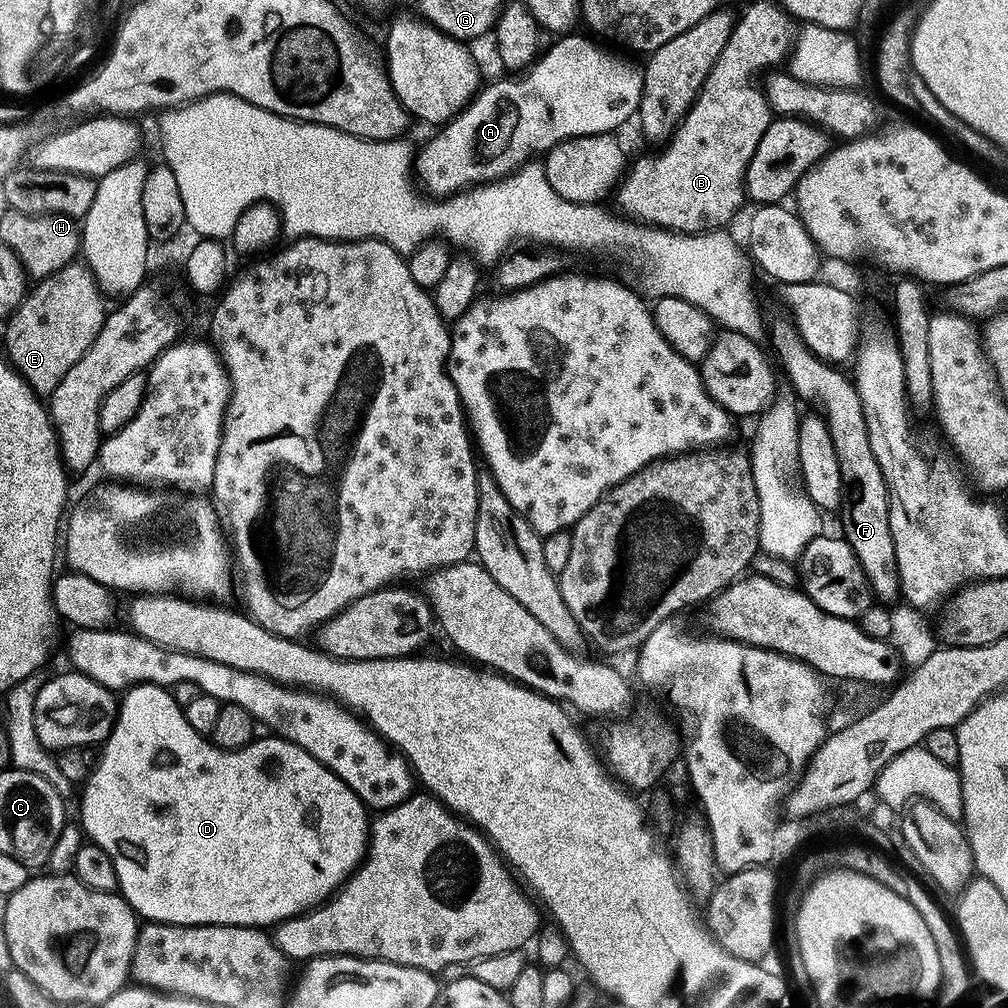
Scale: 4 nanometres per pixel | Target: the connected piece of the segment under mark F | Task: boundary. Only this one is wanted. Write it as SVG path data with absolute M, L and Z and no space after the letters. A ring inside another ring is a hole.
M775 319L773 339L781 349L781 359L790 377L793 393L801 400L816 401L830 426L831 442L839 460L838 483L842 511L836 517L834 536L849 548L856 569L859 603L870 612L878 611L893 622L893 616L906 604L902 579L896 565L894 542L888 526L887 488L868 444L862 404L853 381L837 367L811 353L789 319Z

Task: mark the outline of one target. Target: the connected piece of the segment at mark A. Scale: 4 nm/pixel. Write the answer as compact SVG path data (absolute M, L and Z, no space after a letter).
M574 35L551 43L546 54L533 63L515 88L504 88L502 83L489 83L478 94L476 109L465 111L446 125L430 124L430 146L420 158L418 188L424 196L444 196L452 200L464 198L472 192L492 188L494 178L512 166L539 166L542 155L551 142L572 140L582 136L604 136L627 125L636 115L643 94L643 69L637 64L590 40L587 35Z

